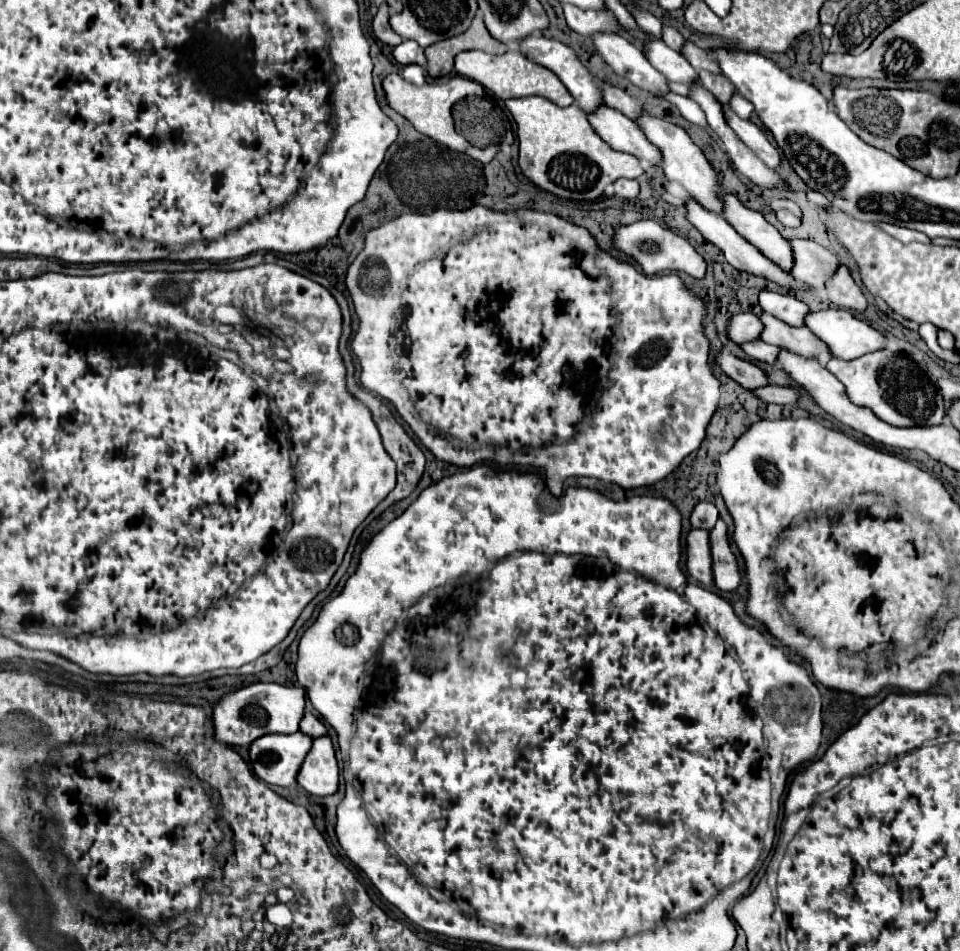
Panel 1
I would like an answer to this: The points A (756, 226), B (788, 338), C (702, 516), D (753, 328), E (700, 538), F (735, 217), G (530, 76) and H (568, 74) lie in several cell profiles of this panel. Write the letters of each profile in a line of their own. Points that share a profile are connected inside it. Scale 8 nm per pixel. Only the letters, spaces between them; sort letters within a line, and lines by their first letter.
A F
B
C
D
E
G
H

